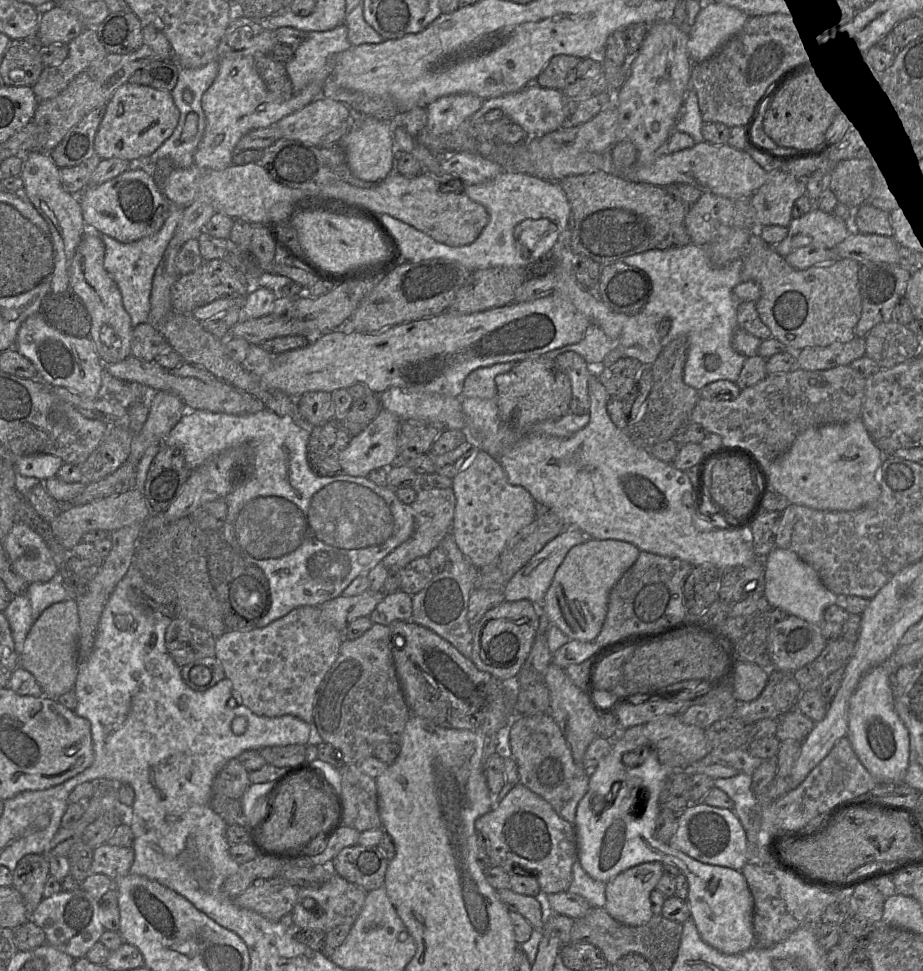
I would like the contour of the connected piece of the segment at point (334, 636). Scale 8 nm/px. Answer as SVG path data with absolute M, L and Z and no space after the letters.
M301 606L291 610L285 616L275 620L269 625L258 628L250 628L247 630L236 630L225 632L222 636L215 640L215 655L214 657L220 662L223 667L225 678L229 679L233 686L233 698L238 704L243 704L248 707L253 713L259 716L280 717L283 715L295 716L306 723L313 721L313 706L315 702L316 692L322 680L330 667L335 662L341 644L344 641L344 633L339 631L323 616L319 606Z

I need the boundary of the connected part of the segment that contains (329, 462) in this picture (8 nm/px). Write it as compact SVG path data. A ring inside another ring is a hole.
M340 418L310 428L307 461L311 470L323 477L342 474L339 457L352 437Z

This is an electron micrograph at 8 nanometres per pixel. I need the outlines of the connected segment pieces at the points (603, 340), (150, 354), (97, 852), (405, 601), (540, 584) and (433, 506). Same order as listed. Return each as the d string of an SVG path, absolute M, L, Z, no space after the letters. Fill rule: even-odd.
M591 324L585 333L584 338L571 345L545 353L547 359L554 360L557 356L566 352L575 352L579 354L586 363L592 368L598 368L602 365L605 357L617 348L617 343L607 337L601 328Z
M140 323L133 328L131 341L131 356L151 362L167 350L164 337L149 323Z
M103 843L93 849L89 873L106 875L114 882L129 874L133 860L132 847L118 847Z
M403 591L386 595L369 618L373 623L389 625L394 621L411 621L412 597Z
M565 528L513 575L503 588L504 601L529 600L533 604L536 614L540 616L541 611L544 611L544 596L551 585L556 570L563 562L565 556L572 547L590 539L593 538L585 532L574 528Z
M453 488L426 489L417 491L415 501L410 504L414 513L414 530L412 535L395 550L388 554L382 563L388 569L404 569L409 563L440 546L443 538L451 532L456 499Z

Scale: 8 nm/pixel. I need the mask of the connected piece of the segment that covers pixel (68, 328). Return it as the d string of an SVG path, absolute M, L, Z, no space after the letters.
M71 290L49 292L42 300L39 314L50 326L65 335L90 339L90 314Z

